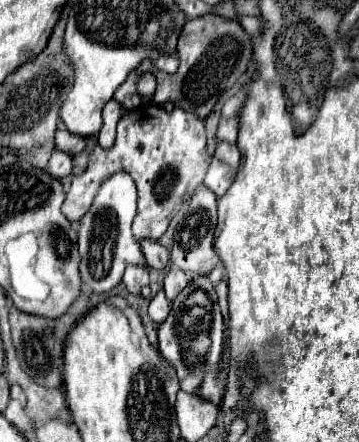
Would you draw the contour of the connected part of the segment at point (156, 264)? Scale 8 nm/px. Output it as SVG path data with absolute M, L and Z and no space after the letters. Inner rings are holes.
M141 240L141 250L147 258L147 266L155 270L165 270L169 264L169 250L163 248L159 242L153 240Z

